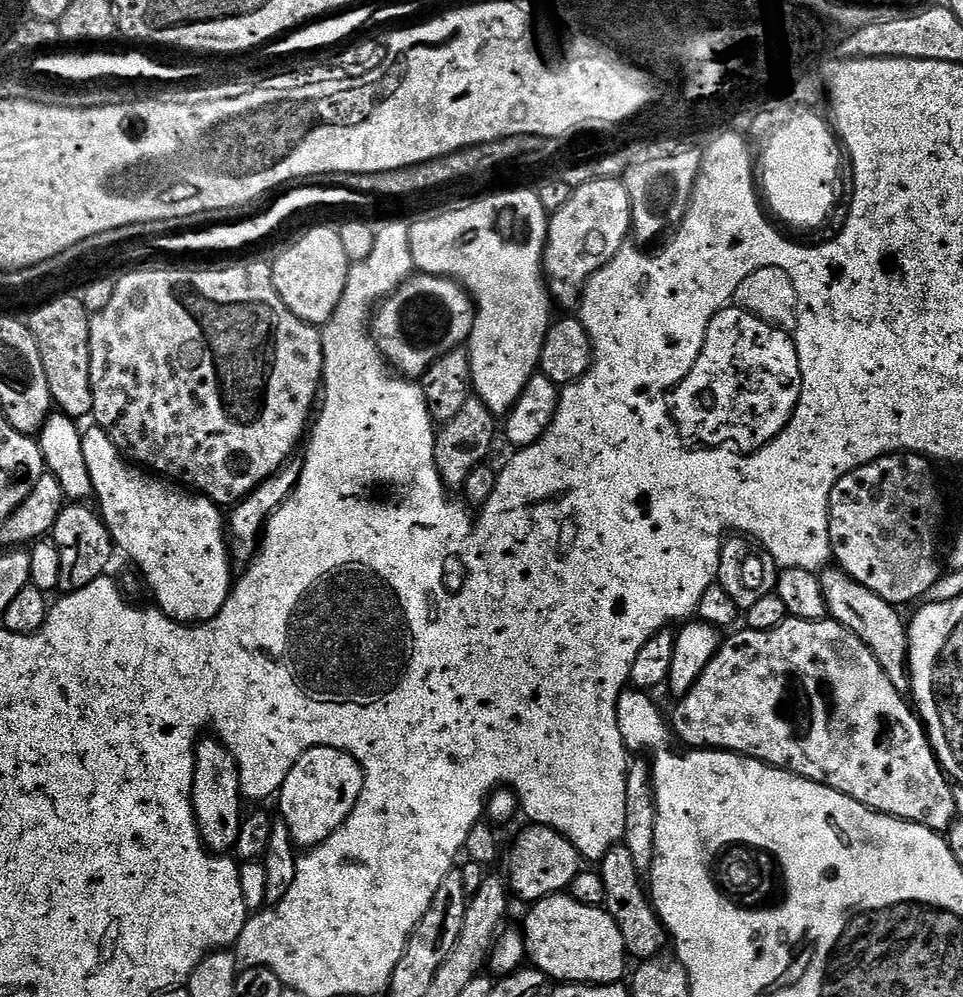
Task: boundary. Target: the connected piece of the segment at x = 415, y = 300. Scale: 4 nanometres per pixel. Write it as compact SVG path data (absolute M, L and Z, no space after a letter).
M413 274L375 309L370 321L370 331L384 359L393 369L398 370L399 375L420 378L435 360L442 358L447 352L457 351L467 341L472 335L475 321L476 305L460 283L446 276Z

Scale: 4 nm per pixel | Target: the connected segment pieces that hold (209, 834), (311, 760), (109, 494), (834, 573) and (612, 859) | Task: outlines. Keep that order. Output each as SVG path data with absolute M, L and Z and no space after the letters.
M201 739L196 746L196 769L194 770L192 806L196 815L197 828L201 840L210 853L228 854L238 842L240 821L245 809L240 809L240 771L230 754L230 750L219 739Z
M310 748L302 753L278 788L279 815L290 830L293 844L307 850L326 842L358 807L365 782L365 769L349 752L337 748Z
M89 426L83 429L82 455L86 458L86 470L90 470L94 500L97 500L95 503L104 518L108 533L112 535L113 545L119 551L121 548L140 567L140 572L156 599L153 600L155 607L185 626L213 620L232 595L234 587L234 565L230 544L226 539L226 520L225 517L220 517L221 509L208 497L188 490L181 491L159 475L149 474L143 467L129 462L101 428Z
M832 566L820 576L820 585L826 598L828 616L849 628L868 647L870 654L878 658L878 666L886 670L886 678L894 682L901 694L911 693L912 682L908 674L908 630L905 617L900 617L895 607L887 604L874 590L866 590L854 578Z
M624 843L613 846L598 862L598 871L606 886L606 898L603 907L607 908L610 918L618 922L618 930L622 930L622 942L625 953L629 957L637 956L637 961L643 962L659 957L664 952L664 943L669 943L670 937L664 931L664 923L652 906L649 893L640 885L642 874L634 866L634 854L626 850Z

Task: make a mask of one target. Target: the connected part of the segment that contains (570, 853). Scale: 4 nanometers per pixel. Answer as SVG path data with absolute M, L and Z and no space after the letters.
M532 824L512 844L512 849L507 849L508 876L506 883L511 895L520 900L535 902L544 900L548 896L564 894L571 889L574 878L582 870L582 857L577 848L562 834L553 828L541 824Z

